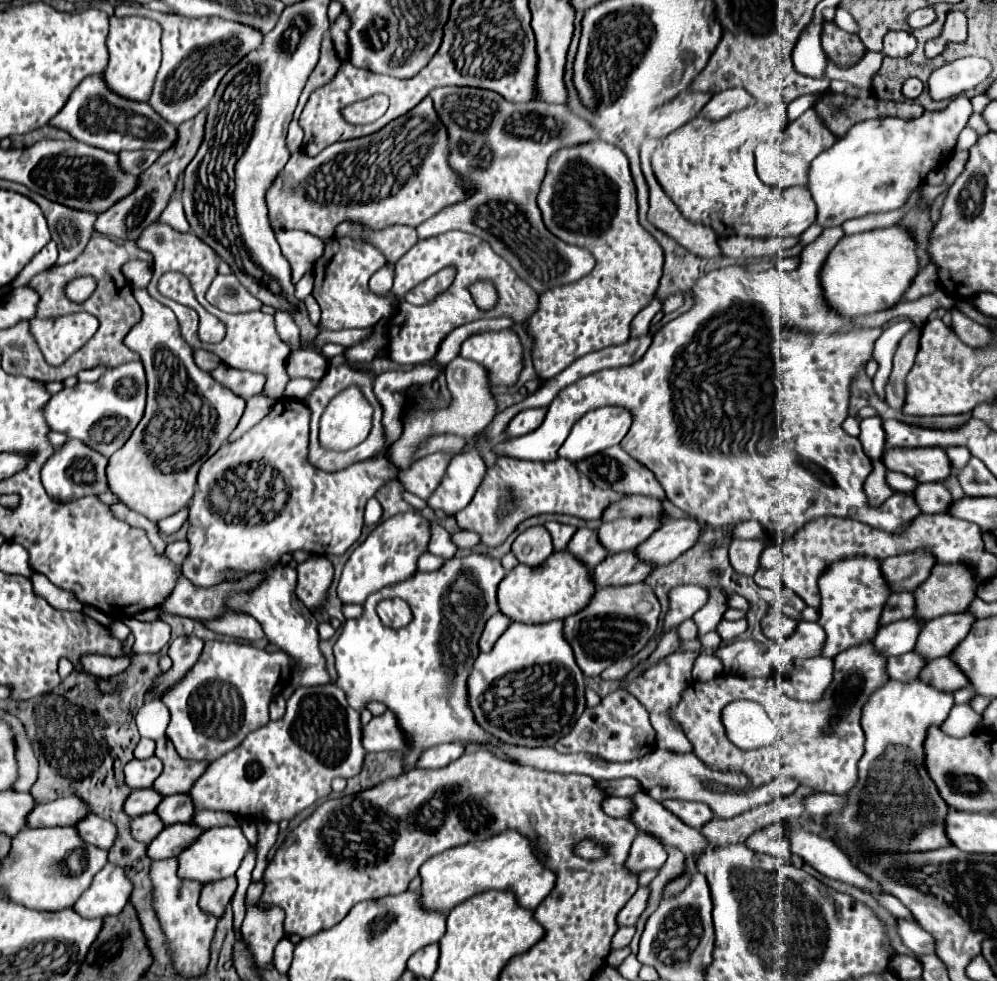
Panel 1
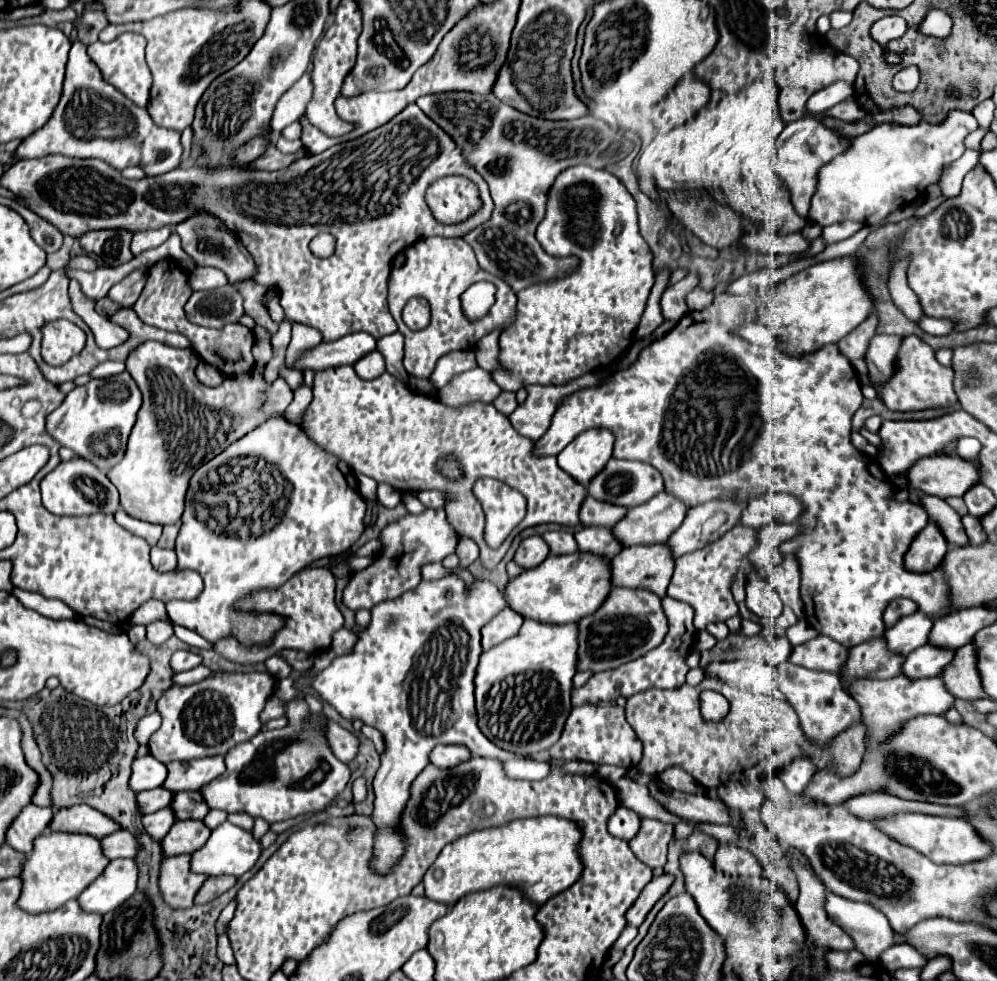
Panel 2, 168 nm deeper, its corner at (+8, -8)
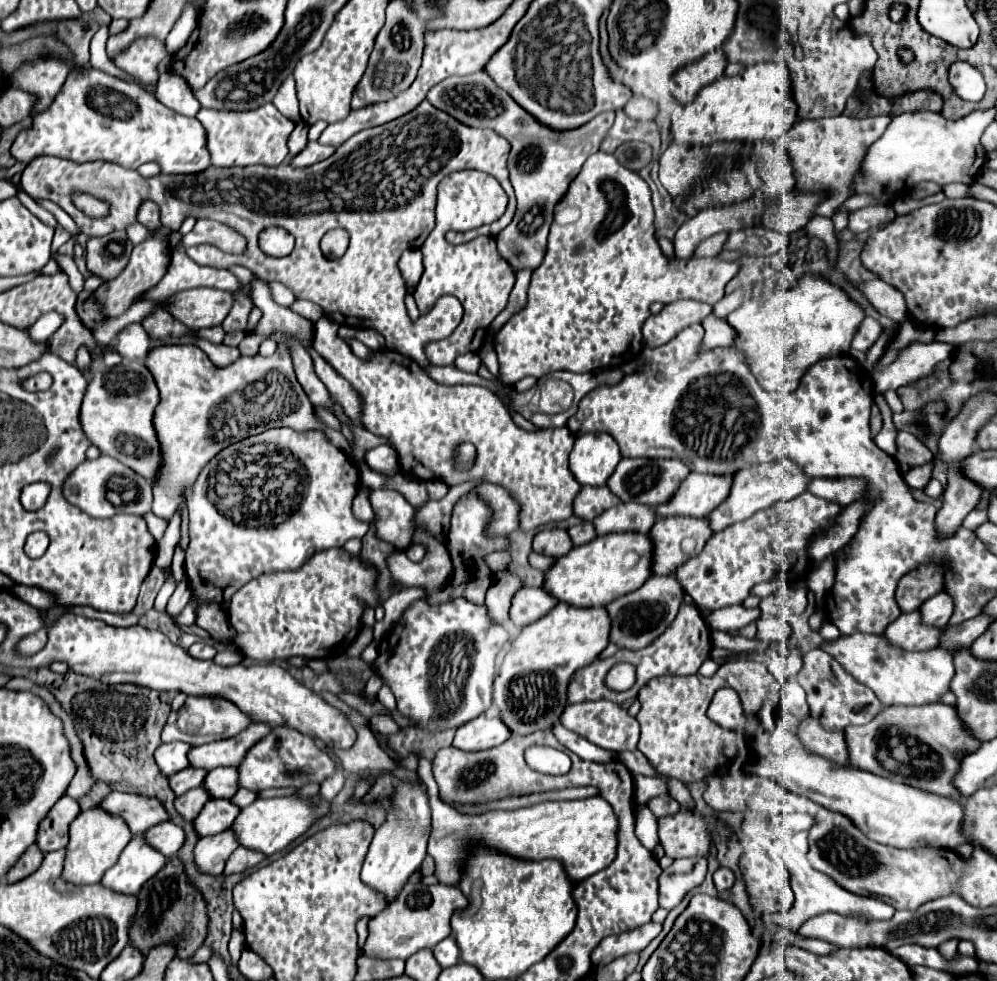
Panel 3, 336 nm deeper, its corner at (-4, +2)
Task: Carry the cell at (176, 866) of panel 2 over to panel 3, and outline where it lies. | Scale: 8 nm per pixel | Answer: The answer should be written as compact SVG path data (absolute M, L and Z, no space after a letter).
M232 830L200 838L194 848L194 862L202 874L220 876L228 856L238 848Z

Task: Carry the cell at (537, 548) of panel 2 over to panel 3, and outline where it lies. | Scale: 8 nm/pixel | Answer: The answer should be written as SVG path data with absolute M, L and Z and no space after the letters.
M552 528L552 530L542 530L534 536L534 552L550 556L550 558L560 558L572 548L570 536L566 530Z

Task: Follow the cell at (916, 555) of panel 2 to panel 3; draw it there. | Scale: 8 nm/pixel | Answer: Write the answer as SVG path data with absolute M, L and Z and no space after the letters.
M958 464L948 468L948 484L942 494L942 508L936 512L938 538L944 540L962 526L966 514L978 504L980 492L980 486L960 474Z

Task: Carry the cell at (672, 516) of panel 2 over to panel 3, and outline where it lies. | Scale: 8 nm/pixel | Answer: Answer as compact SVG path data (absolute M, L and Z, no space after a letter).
M690 472L674 496L660 504L652 506L658 518L668 518L668 516L690 516L690 518L702 518L718 506L728 490L730 490L732 476L712 476L712 474L698 474Z

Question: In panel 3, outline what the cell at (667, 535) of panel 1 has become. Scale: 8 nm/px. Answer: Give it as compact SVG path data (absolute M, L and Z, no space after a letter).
M768 462L762 466L750 466L746 470L740 470L732 480L728 498L708 514L710 530L720 532L736 522L750 518L754 512L772 506L774 502L796 498L798 494L802 494L806 490L808 480L810 478L806 478L802 474L802 470L798 470L798 466L794 466L794 462Z

